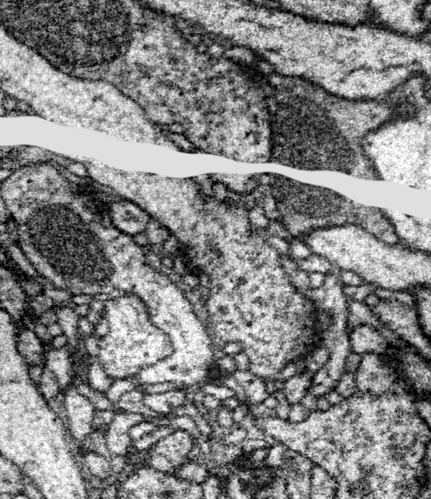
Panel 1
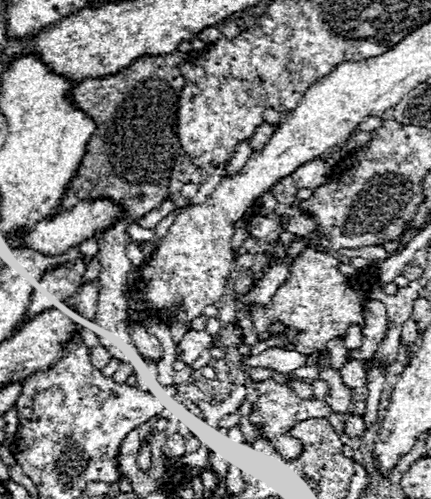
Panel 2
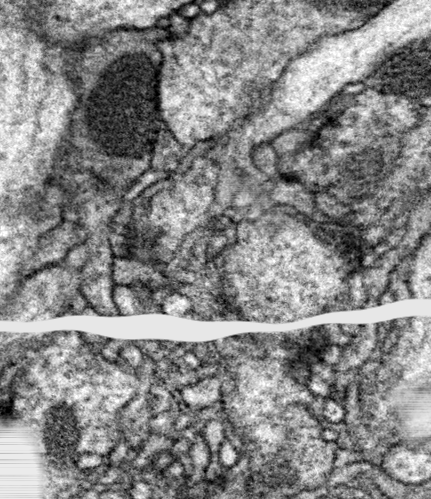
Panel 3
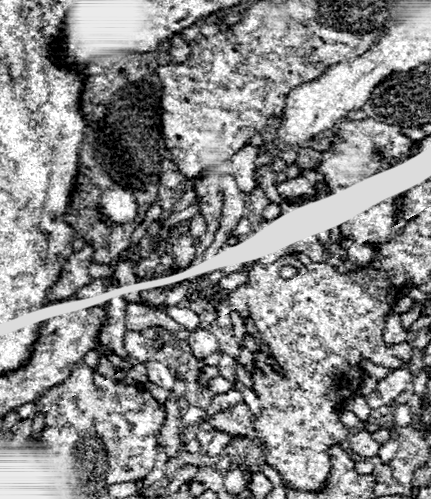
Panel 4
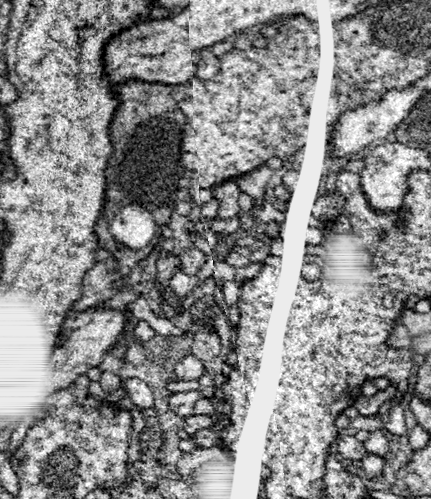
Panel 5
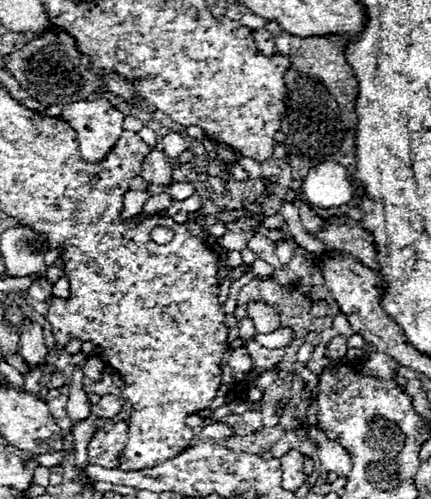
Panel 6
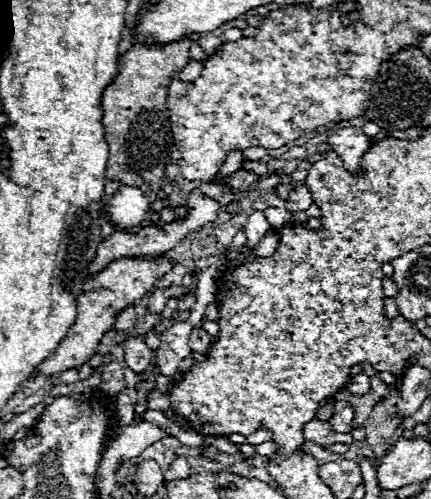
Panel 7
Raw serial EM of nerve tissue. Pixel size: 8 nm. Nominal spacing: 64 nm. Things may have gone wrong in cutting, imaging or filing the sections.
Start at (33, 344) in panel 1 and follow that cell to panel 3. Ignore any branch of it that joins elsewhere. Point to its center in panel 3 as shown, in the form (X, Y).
(401, 291)

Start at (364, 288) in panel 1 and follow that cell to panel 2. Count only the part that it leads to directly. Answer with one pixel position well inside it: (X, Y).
(9, 296)

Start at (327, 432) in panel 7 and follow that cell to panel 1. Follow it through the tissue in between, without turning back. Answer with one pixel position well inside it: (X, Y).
(96, 464)

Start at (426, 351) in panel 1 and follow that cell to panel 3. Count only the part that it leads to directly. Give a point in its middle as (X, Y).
(53, 248)

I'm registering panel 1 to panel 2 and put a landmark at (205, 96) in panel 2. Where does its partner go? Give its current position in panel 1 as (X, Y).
(241, 118)

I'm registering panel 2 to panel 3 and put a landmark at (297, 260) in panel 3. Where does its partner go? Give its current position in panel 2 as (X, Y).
(316, 289)

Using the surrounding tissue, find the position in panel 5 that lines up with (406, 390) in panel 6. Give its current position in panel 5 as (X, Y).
(37, 424)

